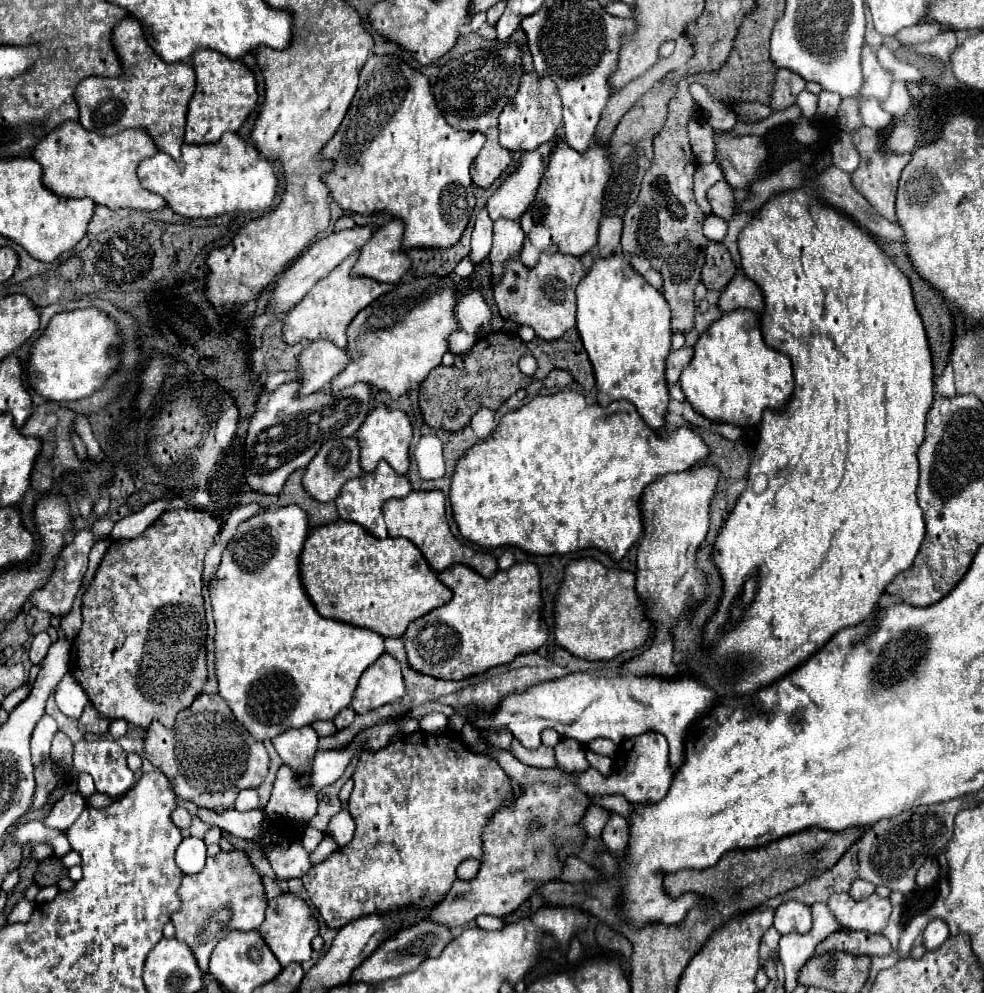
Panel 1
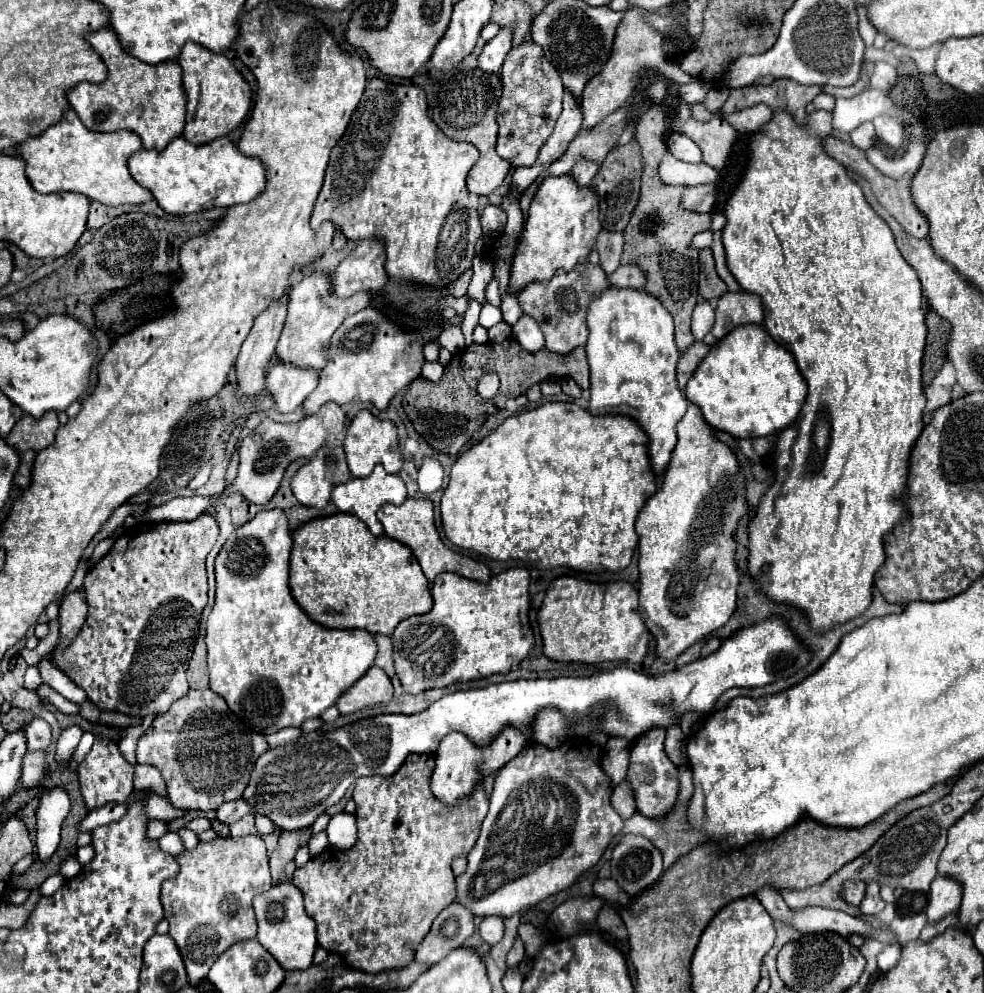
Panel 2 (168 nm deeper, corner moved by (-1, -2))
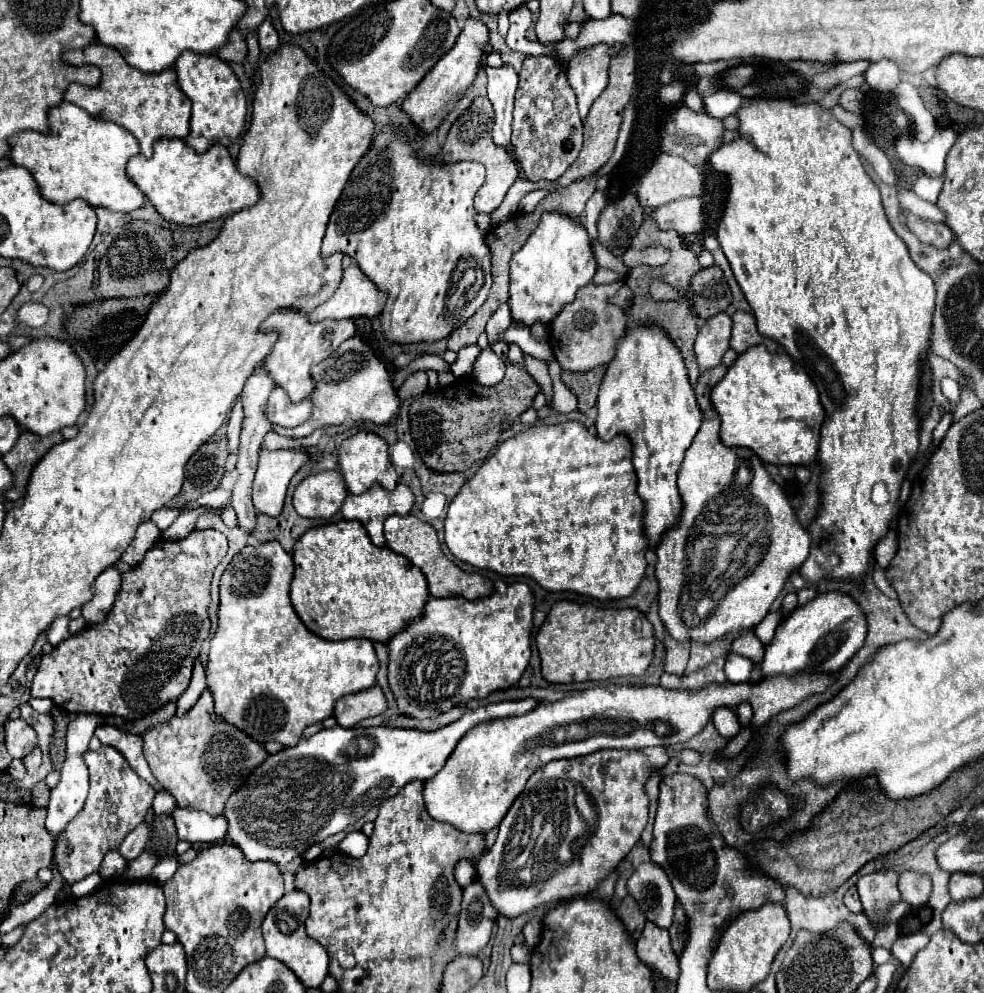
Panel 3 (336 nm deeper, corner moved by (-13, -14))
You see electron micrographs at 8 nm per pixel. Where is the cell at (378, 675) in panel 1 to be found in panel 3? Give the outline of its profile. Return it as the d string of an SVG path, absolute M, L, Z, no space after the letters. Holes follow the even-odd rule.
M372 686L368 690L342 696L336 702L334 718L338 720L340 726L352 728L354 724L358 724L366 718L384 714L386 710L388 710L388 702L386 702L384 692L380 690L380 686Z

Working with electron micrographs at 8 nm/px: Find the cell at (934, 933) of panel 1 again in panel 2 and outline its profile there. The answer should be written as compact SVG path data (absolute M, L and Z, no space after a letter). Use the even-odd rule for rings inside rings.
M936 874L930 888L930 904L926 910L928 922L938 922L956 912L962 900L962 884L950 876Z

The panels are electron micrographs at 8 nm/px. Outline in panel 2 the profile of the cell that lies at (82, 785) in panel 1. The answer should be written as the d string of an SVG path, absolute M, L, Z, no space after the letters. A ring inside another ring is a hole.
M84 732L84 736L82 736L80 744L78 744L76 752L74 752L74 760L76 760L76 762L80 762L80 760L84 758L84 754L92 748L92 742L94 742L94 736L92 736L90 732Z

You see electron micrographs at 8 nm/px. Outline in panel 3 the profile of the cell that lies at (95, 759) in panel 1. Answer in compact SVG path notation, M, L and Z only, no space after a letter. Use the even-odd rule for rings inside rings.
M102 746L100 752L86 752L86 766L90 770L90 792L82 812L66 826L54 848L54 858L62 878L74 884L100 868L108 850L116 850L122 838L144 822L156 790L144 782L126 762L126 758L112 746Z

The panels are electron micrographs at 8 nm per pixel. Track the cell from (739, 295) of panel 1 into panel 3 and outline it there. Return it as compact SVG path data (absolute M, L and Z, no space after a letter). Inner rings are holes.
M736 310L732 314L732 340L730 340L730 348L734 352L742 354L742 352L746 352L748 348L752 348L756 344L764 344L770 352L778 352L780 350L780 344L776 340L758 334L756 318L750 312Z

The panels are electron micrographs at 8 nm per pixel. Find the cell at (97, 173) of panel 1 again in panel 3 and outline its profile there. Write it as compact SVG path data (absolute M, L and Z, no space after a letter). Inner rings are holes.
M62 102L50 110L50 134L26 130L10 138L10 156L14 164L32 170L34 180L40 186L40 194L54 204L66 204L70 200L86 200L92 206L132 212L146 202L142 190L126 174L130 158L140 154L138 140L124 128L90 118L90 114L70 102Z

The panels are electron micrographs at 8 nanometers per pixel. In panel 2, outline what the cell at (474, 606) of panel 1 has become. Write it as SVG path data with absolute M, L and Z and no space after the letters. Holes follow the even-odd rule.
M510 568L490 582L466 580L444 572L430 584L434 606L428 614L406 618L392 634L394 668L408 694L448 688L456 682L506 674L518 666L534 646L528 624L528 570Z

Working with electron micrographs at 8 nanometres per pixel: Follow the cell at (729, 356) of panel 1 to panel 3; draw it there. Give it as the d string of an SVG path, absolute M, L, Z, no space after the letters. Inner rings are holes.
M754 346L746 354L740 354L728 368L726 376L714 386L710 394L712 406L720 416L720 440L724 446L744 446L754 450L762 462L768 464L812 464L818 452L820 424L824 420L824 408L820 404L818 390L806 370L794 362L786 352L770 354L764 346Z

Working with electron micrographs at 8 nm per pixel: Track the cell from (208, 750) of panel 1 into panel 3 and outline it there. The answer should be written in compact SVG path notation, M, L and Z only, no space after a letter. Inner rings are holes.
M208 690L202 692L194 708L184 718L170 718L166 724L156 726L154 730L148 730L144 736L144 756L148 760L148 766L154 774L154 778L174 794L180 808L192 808L206 812L210 816L224 816L226 802L234 790L246 784L246 778L268 758L266 748L260 742L254 742L248 734L242 734L236 726L230 726L224 718L218 718L214 714L214 698Z

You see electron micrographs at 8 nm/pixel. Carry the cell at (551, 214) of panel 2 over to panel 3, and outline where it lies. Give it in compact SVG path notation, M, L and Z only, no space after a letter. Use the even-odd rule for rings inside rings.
M544 214L530 234L528 242L510 262L510 312L512 320L532 326L536 320L550 322L564 304L574 302L576 290L592 282L596 274L596 256L590 236L580 222L570 222L564 214Z

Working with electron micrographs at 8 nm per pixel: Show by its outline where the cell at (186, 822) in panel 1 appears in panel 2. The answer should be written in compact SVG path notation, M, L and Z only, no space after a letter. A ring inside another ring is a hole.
M148 820L148 824L146 824L146 838L148 840L158 840L166 832L168 832L166 830L166 822L162 822L162 820Z

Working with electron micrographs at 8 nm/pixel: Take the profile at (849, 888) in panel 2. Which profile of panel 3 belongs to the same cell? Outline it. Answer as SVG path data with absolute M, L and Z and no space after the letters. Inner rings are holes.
M852 886L846 896L844 896L844 904L850 912L862 912L862 902L860 902L860 896L858 896L858 890L856 886Z

